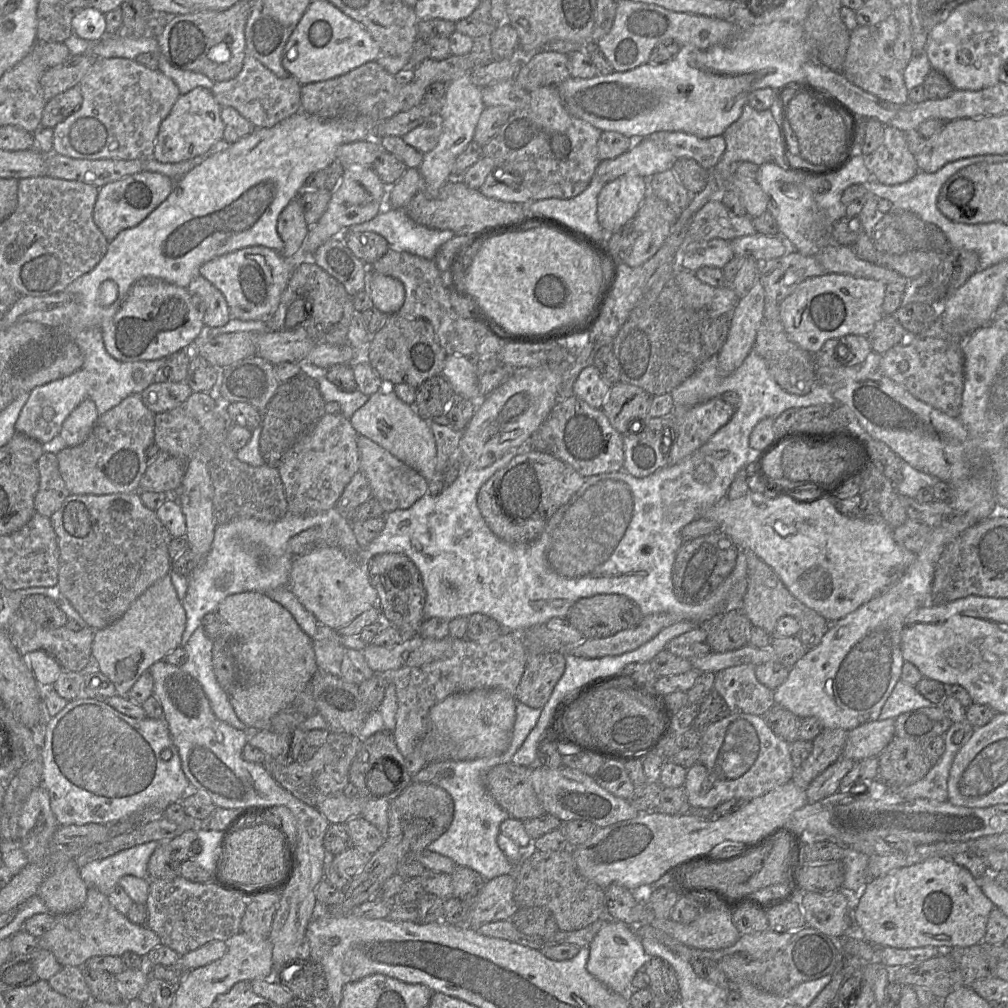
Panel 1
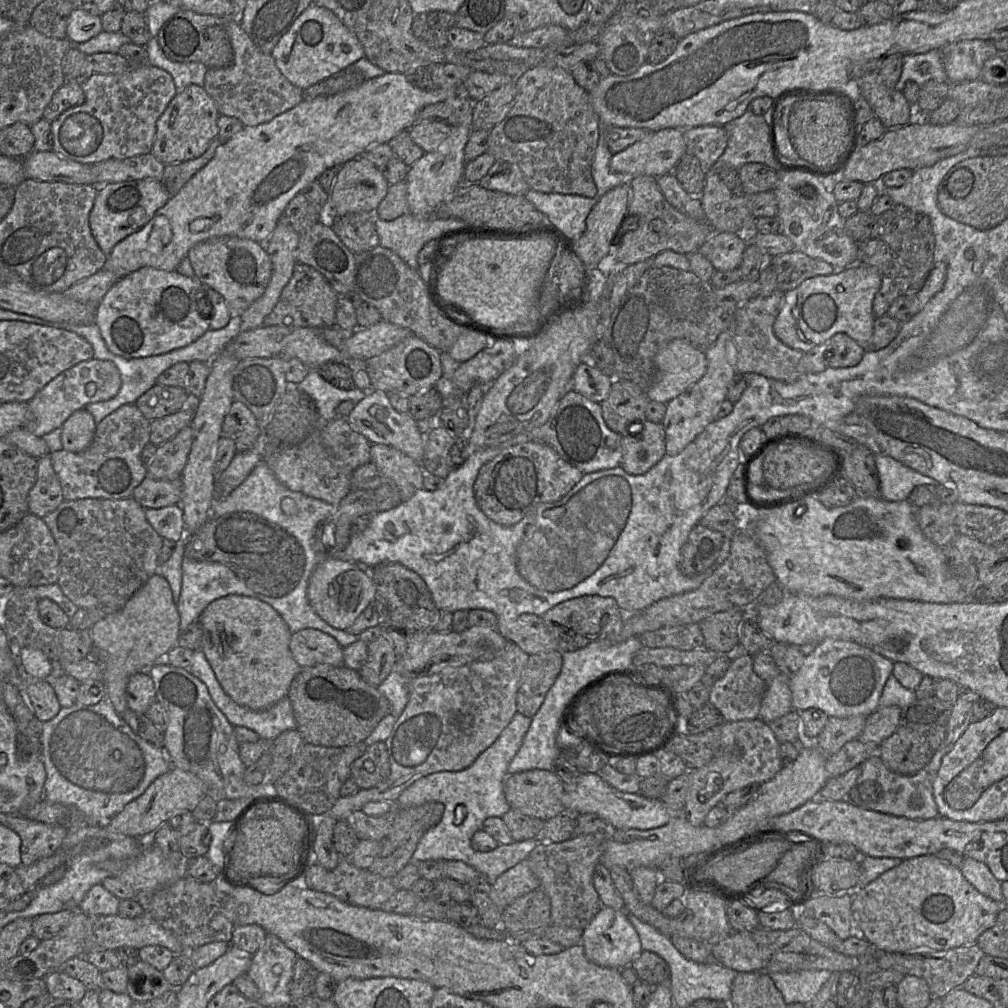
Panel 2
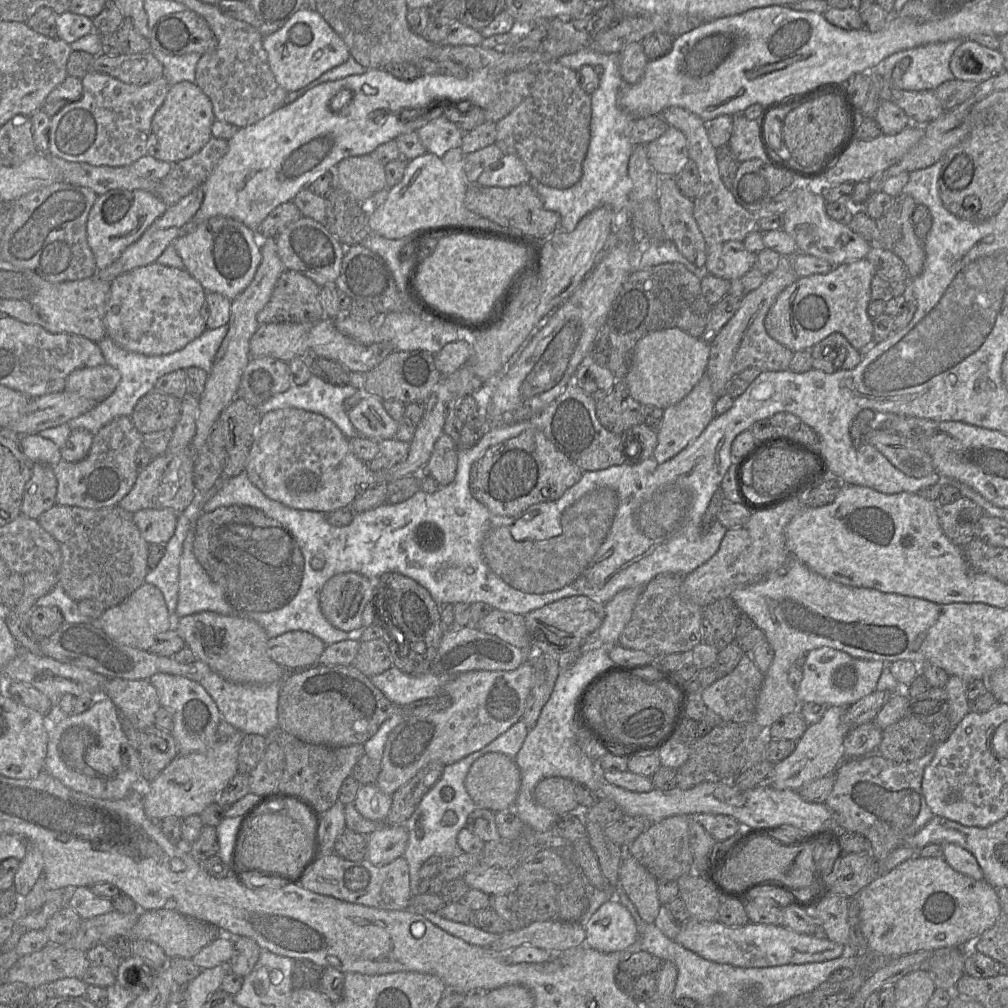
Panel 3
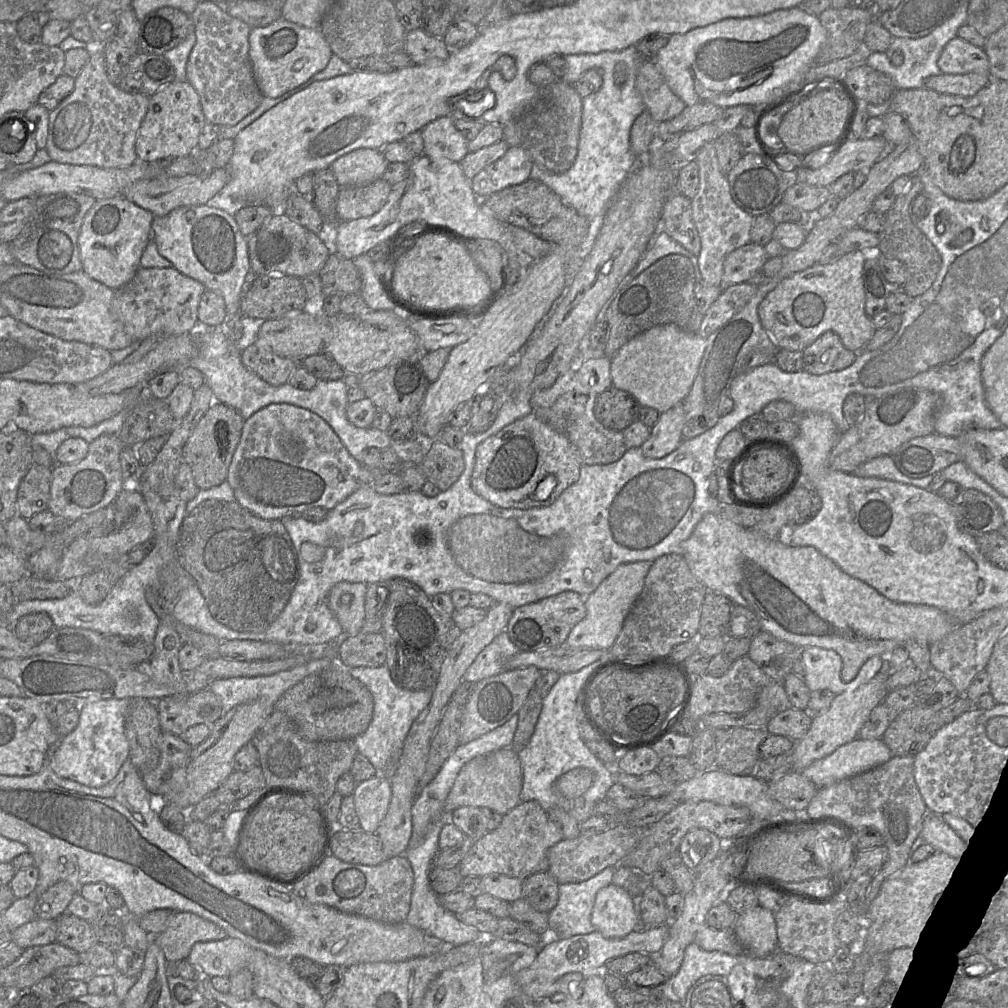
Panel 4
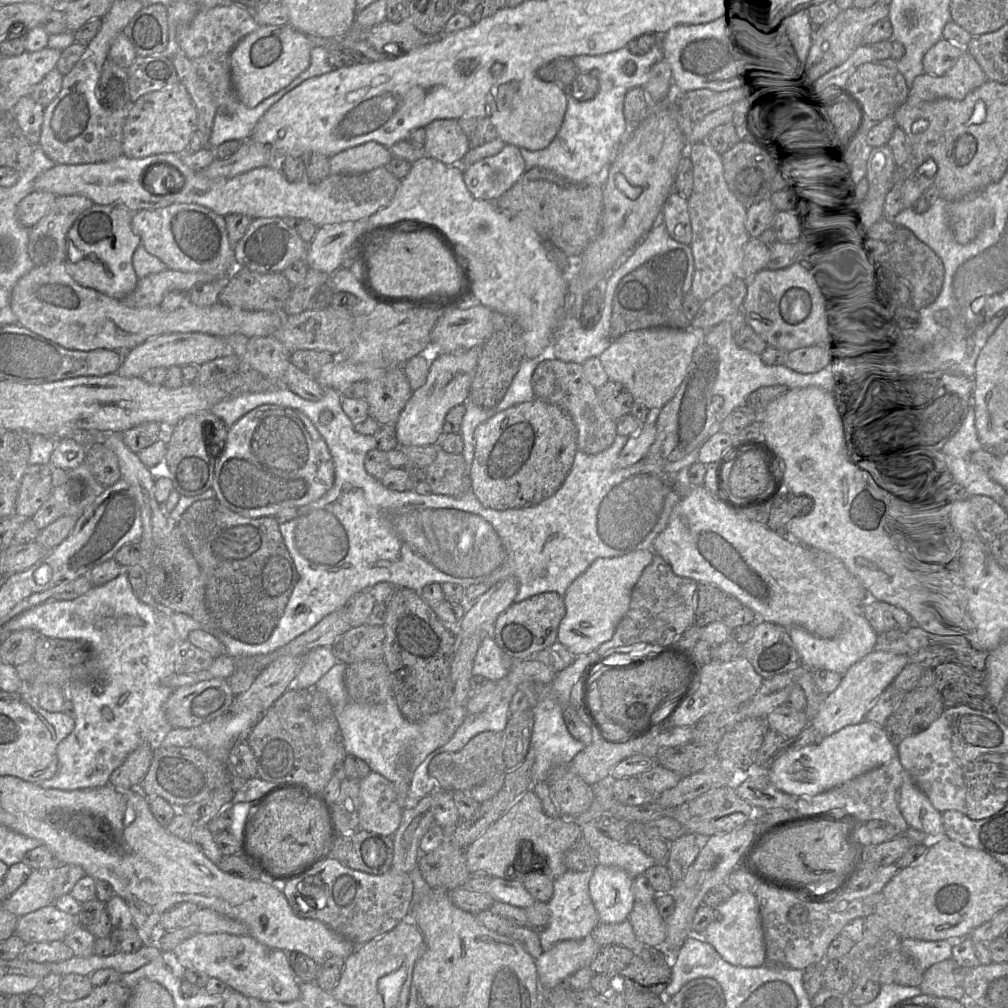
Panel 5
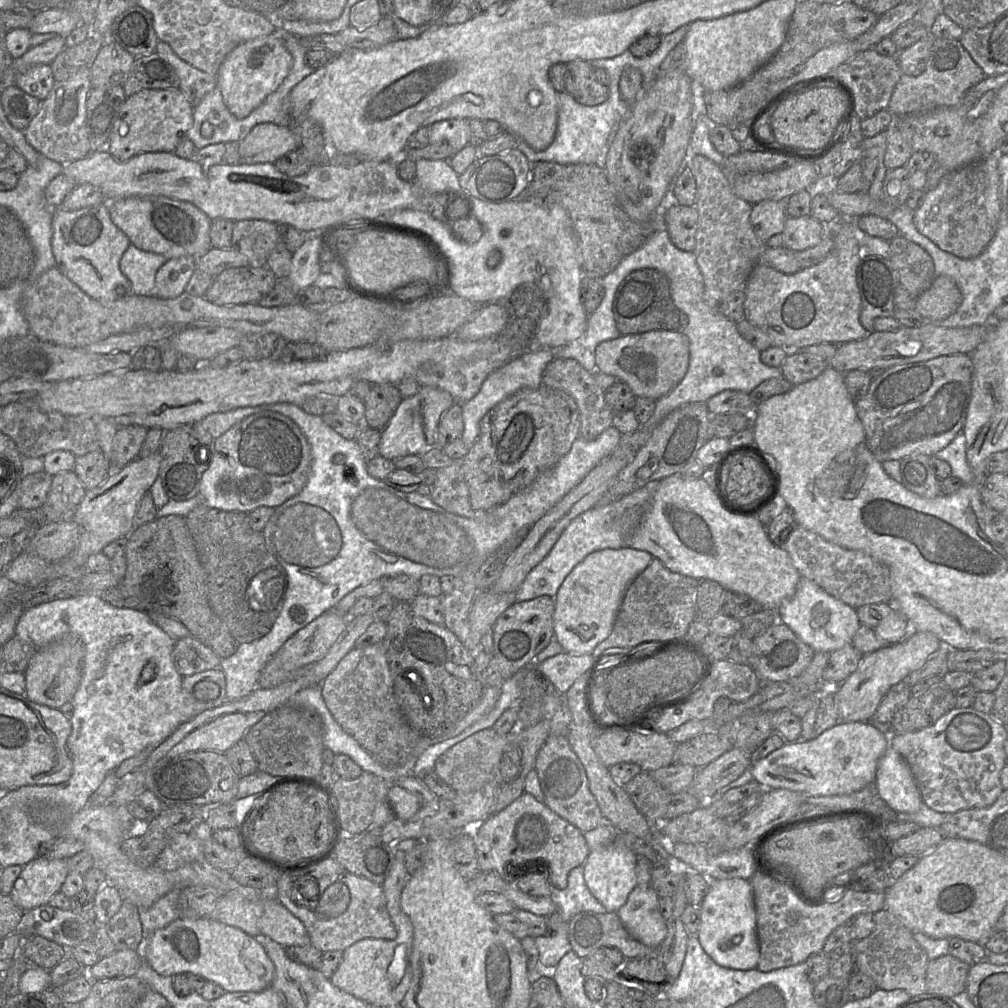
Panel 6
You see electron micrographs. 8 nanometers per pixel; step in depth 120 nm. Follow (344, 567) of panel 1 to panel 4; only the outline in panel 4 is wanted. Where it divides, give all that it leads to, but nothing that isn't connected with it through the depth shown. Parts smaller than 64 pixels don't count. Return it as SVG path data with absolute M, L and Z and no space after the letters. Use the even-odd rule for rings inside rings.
M341 581L335 584L327 598L327 603L344 633L356 635L366 620L365 596L367 585L363 582Z

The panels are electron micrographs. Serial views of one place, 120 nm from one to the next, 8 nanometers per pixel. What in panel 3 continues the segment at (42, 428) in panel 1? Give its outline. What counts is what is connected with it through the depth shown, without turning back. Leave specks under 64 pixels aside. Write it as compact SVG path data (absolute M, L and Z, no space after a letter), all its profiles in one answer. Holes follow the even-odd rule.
M107 363L79 368L67 377L64 391L77 393L94 401L102 401L114 392L120 380L120 372Z

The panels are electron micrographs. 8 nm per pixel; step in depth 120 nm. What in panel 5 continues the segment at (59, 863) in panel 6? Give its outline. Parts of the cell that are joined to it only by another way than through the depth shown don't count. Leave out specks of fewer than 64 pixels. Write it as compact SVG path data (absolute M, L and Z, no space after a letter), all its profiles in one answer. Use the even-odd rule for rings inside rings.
M33 870L29 878L13 894L4 906L18 918L54 904L53 870Z

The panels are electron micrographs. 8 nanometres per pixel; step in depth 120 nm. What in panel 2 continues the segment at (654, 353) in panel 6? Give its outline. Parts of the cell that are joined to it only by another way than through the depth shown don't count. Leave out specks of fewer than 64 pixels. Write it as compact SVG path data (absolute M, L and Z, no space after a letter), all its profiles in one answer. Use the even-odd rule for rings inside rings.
M674 339L658 351L655 366L654 381L645 394L649 401L667 404L703 377L706 353L684 339Z

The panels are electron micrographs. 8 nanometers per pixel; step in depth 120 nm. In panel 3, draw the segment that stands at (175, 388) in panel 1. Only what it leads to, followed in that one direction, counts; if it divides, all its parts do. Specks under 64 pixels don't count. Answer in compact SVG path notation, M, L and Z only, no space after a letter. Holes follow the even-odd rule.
M153 388L135 405L131 420L141 434L174 429L181 414L181 399Z

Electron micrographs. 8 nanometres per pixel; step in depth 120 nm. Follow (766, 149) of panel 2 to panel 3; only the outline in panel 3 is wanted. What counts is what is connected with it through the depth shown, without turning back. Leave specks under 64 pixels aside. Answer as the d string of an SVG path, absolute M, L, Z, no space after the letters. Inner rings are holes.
M743 114L734 115L732 135L728 145L739 164L751 159L767 161L761 139L760 118L749 120Z

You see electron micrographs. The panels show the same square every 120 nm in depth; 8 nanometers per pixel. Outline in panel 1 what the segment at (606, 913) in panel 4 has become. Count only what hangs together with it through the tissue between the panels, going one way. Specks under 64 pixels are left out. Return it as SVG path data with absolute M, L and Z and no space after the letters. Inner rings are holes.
M608 919L588 947L589 958L586 965L588 972L612 991L627 995L632 990L631 982L635 974L643 970L648 960L648 955L633 927Z

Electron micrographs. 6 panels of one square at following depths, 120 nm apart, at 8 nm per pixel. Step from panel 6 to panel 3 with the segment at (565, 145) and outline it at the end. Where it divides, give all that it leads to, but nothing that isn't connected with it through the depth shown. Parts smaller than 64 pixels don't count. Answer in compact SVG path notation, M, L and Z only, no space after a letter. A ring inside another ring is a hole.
M591 47L563 55L556 60L574 71L584 65L603 66L600 83L591 98L590 142L583 161L580 181L569 189L556 189L542 184L531 177L529 185L540 196L544 207L560 216L559 231L573 231L583 217L601 206L609 206L615 213L625 211L630 192L631 179L628 175L630 157L634 148L631 131L637 117L632 116L619 105L620 90L624 86L620 74L619 53L601 53Z

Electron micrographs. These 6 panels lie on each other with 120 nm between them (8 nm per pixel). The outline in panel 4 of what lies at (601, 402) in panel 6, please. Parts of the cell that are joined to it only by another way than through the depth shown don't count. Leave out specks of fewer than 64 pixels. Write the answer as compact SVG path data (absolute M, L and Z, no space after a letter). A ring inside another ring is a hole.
M569 369L552 386L535 391L530 397L530 406L537 418L565 436L577 449L582 463L587 465L616 462L627 450L622 432L606 429L595 417L597 395L581 384L577 371Z

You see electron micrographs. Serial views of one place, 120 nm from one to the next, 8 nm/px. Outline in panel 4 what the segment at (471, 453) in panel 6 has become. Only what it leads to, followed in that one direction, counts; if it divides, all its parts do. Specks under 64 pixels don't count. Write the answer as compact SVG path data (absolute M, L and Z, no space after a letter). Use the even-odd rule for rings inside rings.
M532 412L477 446L471 485L478 495L500 508L547 507L579 479L582 464L574 445Z

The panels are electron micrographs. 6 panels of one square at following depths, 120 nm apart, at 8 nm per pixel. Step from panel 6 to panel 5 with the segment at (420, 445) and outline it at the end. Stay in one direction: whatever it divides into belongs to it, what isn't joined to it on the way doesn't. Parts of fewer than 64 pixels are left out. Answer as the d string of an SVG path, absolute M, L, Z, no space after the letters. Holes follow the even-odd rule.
M474 347L457 352L438 353L431 363L425 383L412 392L394 424L399 447L438 444L448 411L468 400L480 351L481 347Z

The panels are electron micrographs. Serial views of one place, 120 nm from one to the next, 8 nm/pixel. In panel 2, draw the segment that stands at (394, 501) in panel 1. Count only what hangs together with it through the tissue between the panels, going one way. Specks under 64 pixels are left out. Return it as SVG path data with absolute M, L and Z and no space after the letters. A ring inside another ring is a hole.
M371 444L370 456L384 480L398 487L403 501L423 488L425 472L420 463L400 450L385 444Z

